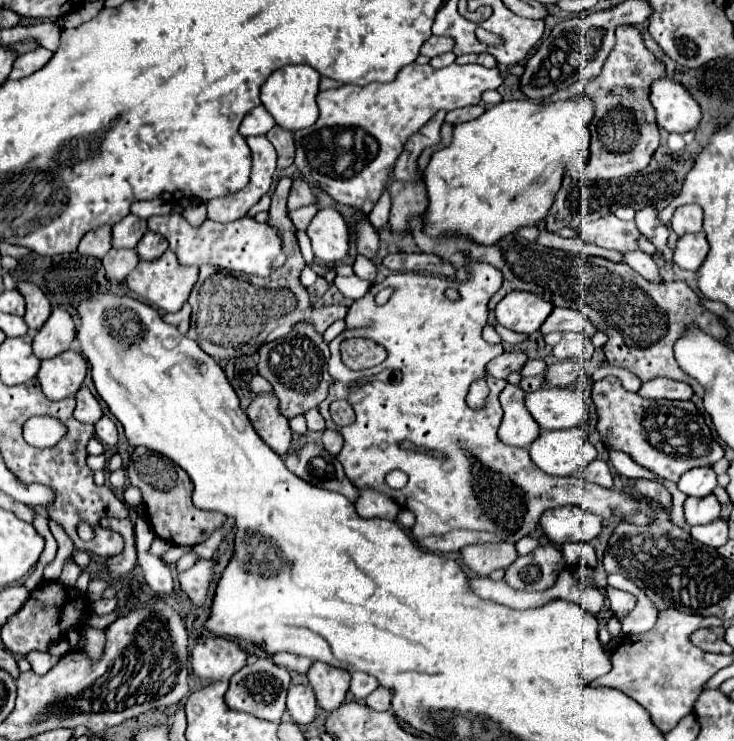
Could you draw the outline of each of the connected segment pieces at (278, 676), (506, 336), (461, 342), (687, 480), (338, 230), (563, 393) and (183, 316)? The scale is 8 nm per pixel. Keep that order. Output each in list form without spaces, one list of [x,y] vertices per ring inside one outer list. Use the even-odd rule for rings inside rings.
[[[257,659],[255,663],[245,665],[231,677],[229,691],[225,693],[225,703],[231,709],[251,713],[265,721],[279,723],[281,715],[285,713],[285,695],[287,695],[289,685],[291,685],[291,675],[285,667],[279,667],[269,659]]]
[[[500,324],[495,325],[495,330],[499,335],[501,335],[501,339],[503,339],[503,341],[507,341],[507,343],[511,343],[511,345],[521,343],[521,341],[525,341],[525,339],[527,339],[525,335],[519,335],[519,333],[515,333],[515,331],[509,331],[507,327],[503,327],[503,325]]]
[[[473,263],[469,269],[473,277],[465,283],[417,273],[389,275],[349,307],[345,317],[347,329],[329,343],[329,373],[335,383],[329,387],[329,395],[321,403],[319,413],[325,417],[327,429],[339,431],[345,439],[337,459],[351,483],[355,487],[377,487],[401,507],[407,505],[417,517],[413,527],[413,535],[417,537],[443,535],[453,529],[477,529],[511,537],[511,543],[517,543],[537,527],[539,517],[547,509],[561,505],[581,505],[601,517],[617,515],[619,519],[645,525],[651,511],[641,497],[603,489],[581,481],[575,475],[547,475],[537,469],[527,449],[509,447],[499,441],[497,429],[503,415],[499,407],[499,393],[507,383],[485,377],[485,365],[493,357],[501,355],[503,347],[487,343],[481,337],[481,331],[487,323],[487,301],[501,287],[503,275],[485,263]],[[385,287],[393,287],[393,293],[389,301],[379,307],[375,305],[375,295]],[[449,287],[459,291],[459,299],[451,301],[445,297],[445,289]],[[351,337],[365,337],[383,345],[387,349],[387,359],[373,369],[351,371],[341,361],[339,351],[341,343]],[[385,369],[399,371],[401,379],[379,381],[377,375]],[[361,377],[369,377],[371,383],[357,387],[357,391],[349,391],[349,385]],[[479,377],[485,377],[491,393],[485,409],[473,411],[467,407],[465,395],[469,385]],[[337,399],[347,399],[357,415],[357,419],[347,427],[335,425],[329,415],[329,405]],[[399,441],[411,441],[419,447],[419,451],[403,451],[399,449]],[[437,447],[447,455],[447,459],[441,461],[427,453],[437,451]],[[503,447],[507,449],[505,457]],[[395,469],[407,473],[407,487],[387,487],[385,475]],[[481,471],[499,477],[503,481],[503,489],[487,487],[481,491],[481,483],[477,481]],[[483,495],[487,495],[487,507]]]
[[[699,467],[687,471],[679,479],[679,489],[691,497],[707,497],[717,487],[717,475],[711,467]]]
[[[335,207],[319,209],[309,223],[307,235],[317,259],[331,263],[341,261],[349,249],[349,227]]]
[[[545,387],[527,395],[527,409],[543,429],[567,429],[587,423],[589,411],[575,389]]]
[[[185,303],[183,309],[177,311],[177,313],[165,313],[163,315],[163,321],[169,323],[169,325],[175,325],[185,335],[187,329],[189,329],[189,315],[191,315],[191,305]]]

